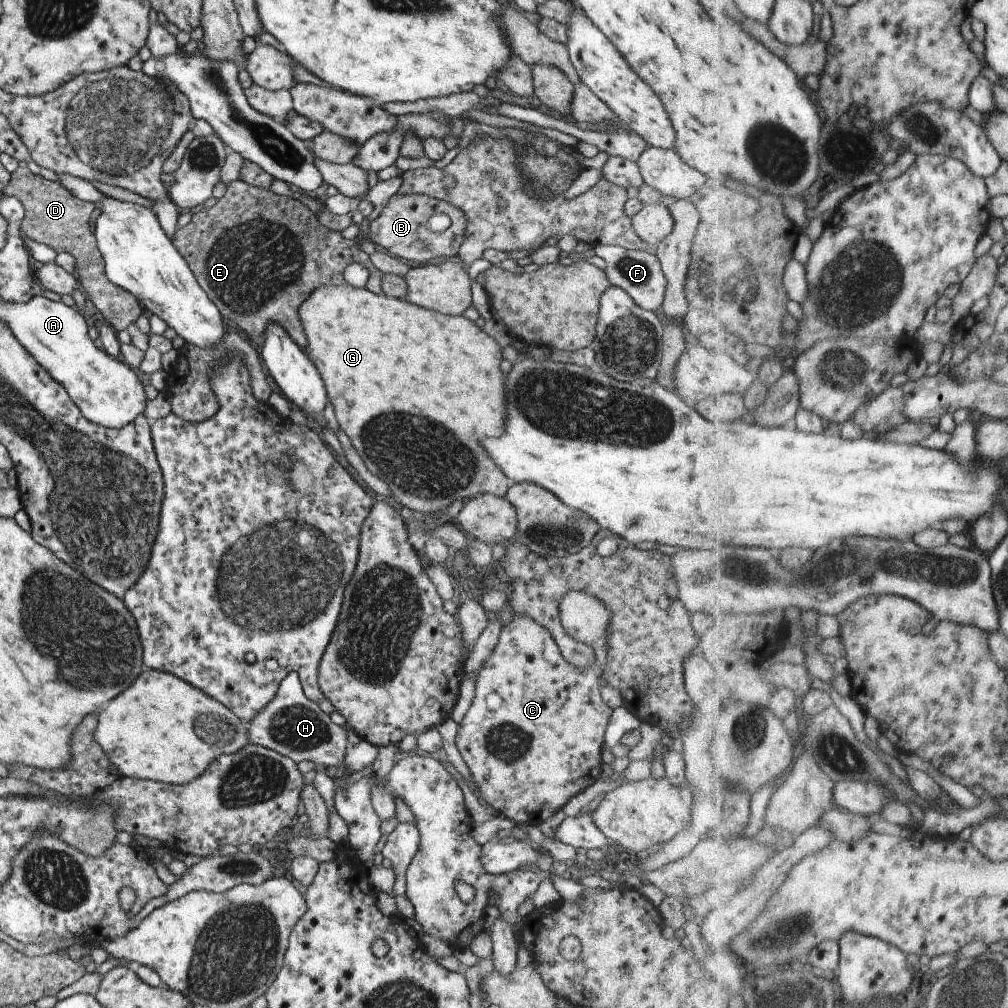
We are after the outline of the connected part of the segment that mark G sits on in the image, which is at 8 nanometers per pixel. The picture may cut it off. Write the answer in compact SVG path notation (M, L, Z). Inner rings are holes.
M319 286L313 290L305 302L297 308L297 316L307 340L307 348L304 352L308 359L315 365L317 372L326 390L327 400L333 406L338 428L349 438L349 442L357 455L361 458L368 472L382 480L390 490L391 500L399 502L409 510L433 514L452 504L454 501L465 502L478 494L493 494L503 497L506 489L514 482L510 481L495 466L495 462L486 454L485 448L481 446L481 436L497 436L503 430L505 420L505 396L503 396L503 374L499 364L501 362L501 348L486 333L483 333L473 321L469 321L462 315L444 315L437 311L421 308L413 305L407 300L396 299L385 294L373 294L364 288L343 286ZM447 428L449 428L449 460L447 460Z

